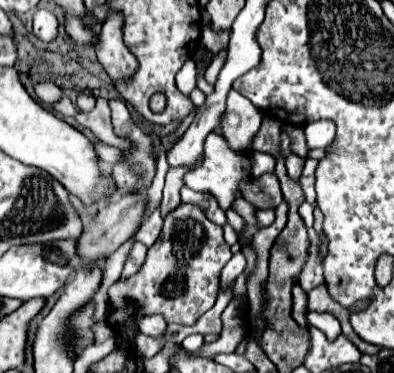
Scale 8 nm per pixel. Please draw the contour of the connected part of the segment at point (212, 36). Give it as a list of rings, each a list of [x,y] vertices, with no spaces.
[[[210,21],[204,23],[201,30],[204,31],[201,33],[200,42],[211,51],[212,58],[228,46],[230,32],[214,32]]]

